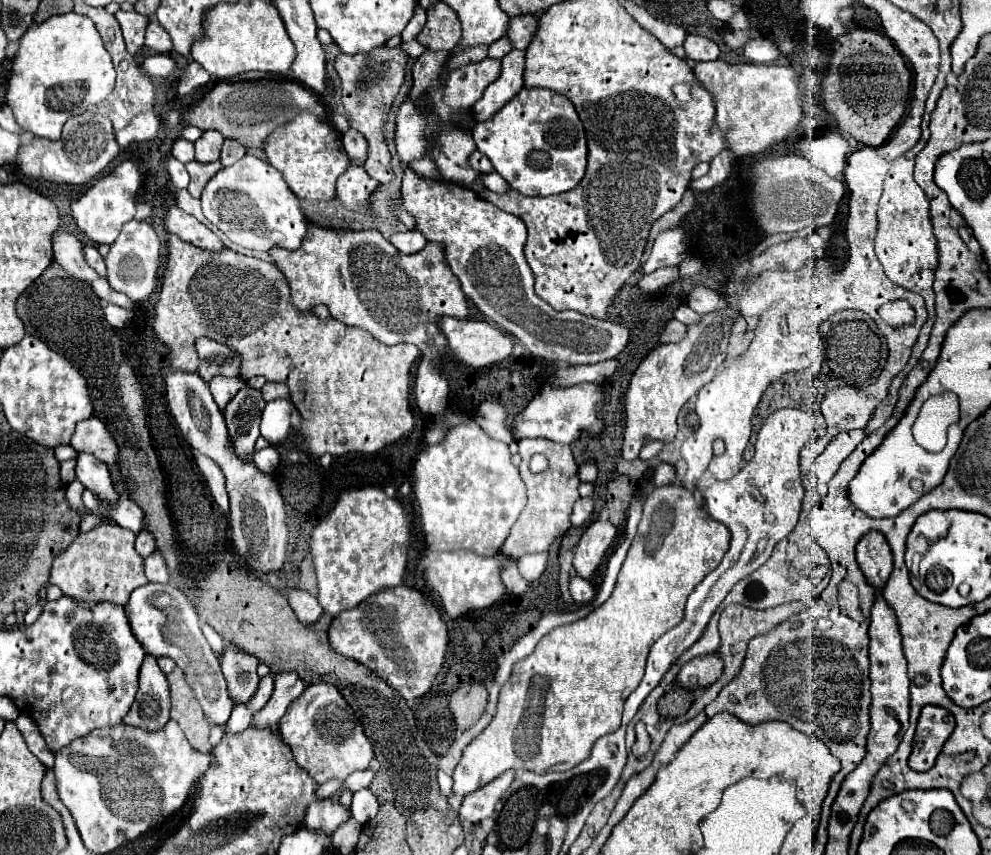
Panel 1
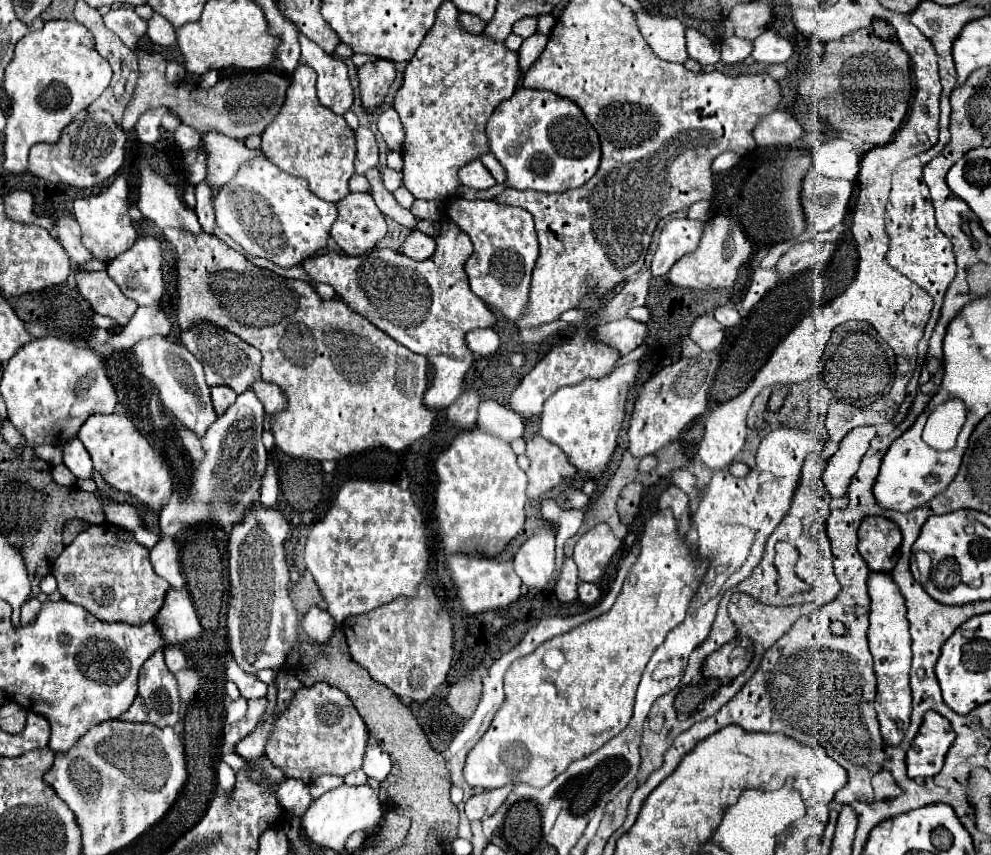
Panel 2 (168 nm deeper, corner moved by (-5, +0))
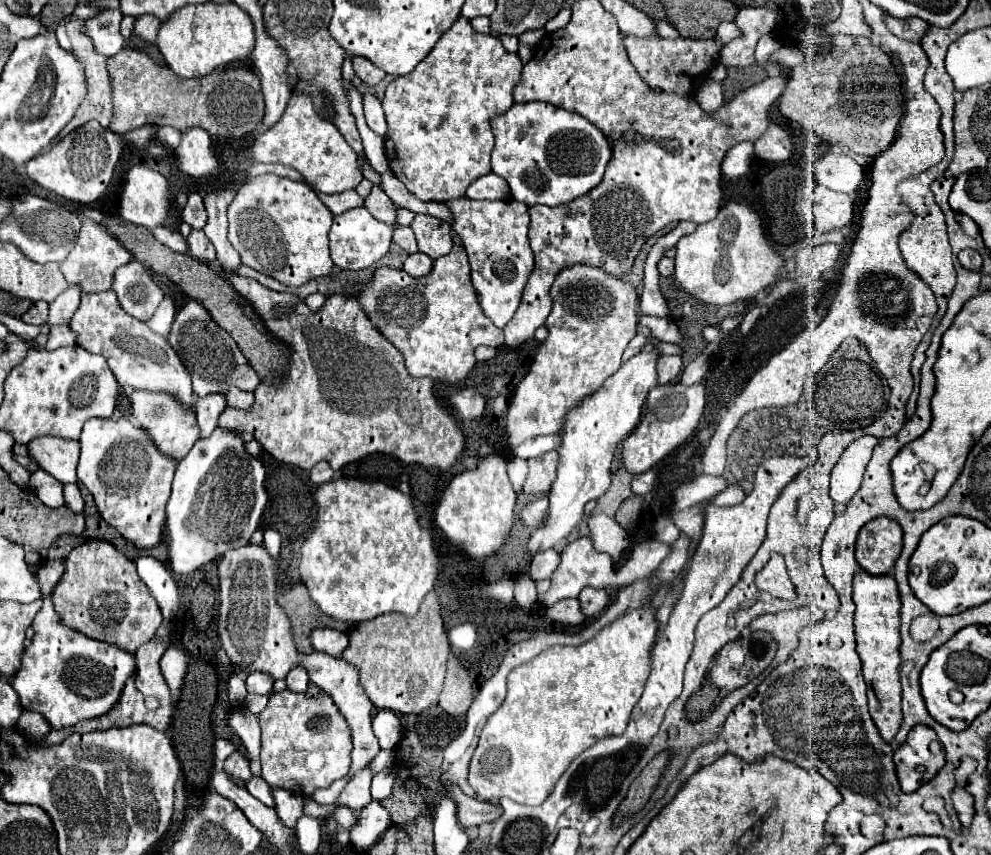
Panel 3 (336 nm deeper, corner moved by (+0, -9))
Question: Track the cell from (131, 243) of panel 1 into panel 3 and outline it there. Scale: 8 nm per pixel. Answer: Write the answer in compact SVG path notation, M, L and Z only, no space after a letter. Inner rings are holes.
M130 260L114 272L112 290L116 292L120 306L138 320L148 320L164 298L148 268L138 260Z

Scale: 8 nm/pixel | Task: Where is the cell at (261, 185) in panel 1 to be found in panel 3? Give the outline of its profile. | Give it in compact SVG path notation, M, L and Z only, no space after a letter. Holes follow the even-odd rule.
M262 174L246 182L228 206L228 240L242 262L286 286L302 286L310 278L326 276L332 268L328 232L332 212L304 182Z

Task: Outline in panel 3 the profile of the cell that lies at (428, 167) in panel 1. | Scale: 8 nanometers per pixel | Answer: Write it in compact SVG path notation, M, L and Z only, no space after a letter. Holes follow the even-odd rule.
M458 18L444 34L442 38L434 44L434 48L428 52L428 56L406 76L398 76L388 88L386 88L386 96L382 100L382 108L386 112L386 122L388 122L388 134L386 134L386 152L388 152L388 160L390 160L390 168L392 172L406 184L408 192L414 194L418 200L422 202L448 202L448 200L456 200L462 198L466 192L466 186L474 180L484 176L486 172L490 172L490 154L494 150L494 134L490 128L490 118L496 114L504 114L506 110L510 110L510 106L514 104L514 86L518 84L522 74L522 62L516 54L510 54L504 50L502 42L498 42L498 38L494 38L492 34L478 34L474 32L474 28L470 26L470 20L466 18Z

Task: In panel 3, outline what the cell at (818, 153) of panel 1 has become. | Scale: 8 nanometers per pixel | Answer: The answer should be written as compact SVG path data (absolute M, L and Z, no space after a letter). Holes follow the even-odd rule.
M830 152L814 162L818 184L836 192L854 192L864 180L864 168L850 154Z

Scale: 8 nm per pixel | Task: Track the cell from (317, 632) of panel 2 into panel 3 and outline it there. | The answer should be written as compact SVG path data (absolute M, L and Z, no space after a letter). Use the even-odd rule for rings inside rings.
M314 628L310 632L310 640L314 650L330 656L342 656L342 650L348 646L346 632L340 632L336 628Z

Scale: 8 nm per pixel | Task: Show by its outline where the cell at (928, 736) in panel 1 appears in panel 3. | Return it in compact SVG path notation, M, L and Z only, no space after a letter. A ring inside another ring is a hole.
M920 724L910 730L906 742L894 752L896 774L904 792L918 790L944 766L944 756L934 756L928 750L928 744L932 740L938 740L936 732Z

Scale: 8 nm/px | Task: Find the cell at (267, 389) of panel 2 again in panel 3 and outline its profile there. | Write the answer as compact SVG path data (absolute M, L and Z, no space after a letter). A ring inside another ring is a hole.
M230 386L230 390L226 392L226 400L228 400L228 406L248 410L248 408L254 404L254 394L252 394L252 392L246 392L246 390L240 390L240 388Z

